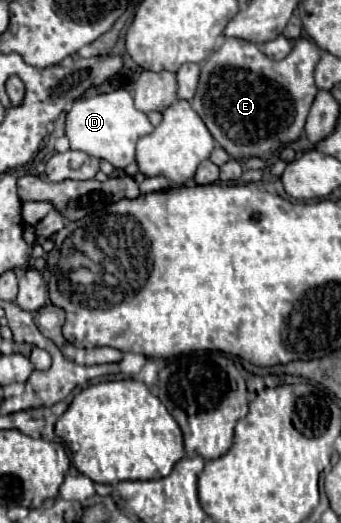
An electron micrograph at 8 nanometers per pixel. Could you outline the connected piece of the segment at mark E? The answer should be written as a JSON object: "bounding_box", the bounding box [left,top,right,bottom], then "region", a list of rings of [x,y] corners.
{"bounding_box":[191,38,321,160],"region":[[[227,38],[223,46],[203,62],[201,66],[201,80],[199,88],[195,92],[195,98],[191,100],[193,110],[203,118],[205,126],[213,134],[213,138],[227,150],[227,154],[235,160],[247,160],[247,158],[261,158],[269,160],[273,158],[283,146],[293,144],[301,138],[309,108],[315,100],[317,86],[313,82],[313,70],[321,58],[319,46],[309,38],[295,40],[293,52],[283,60],[271,60],[267,58],[257,44]]]}

